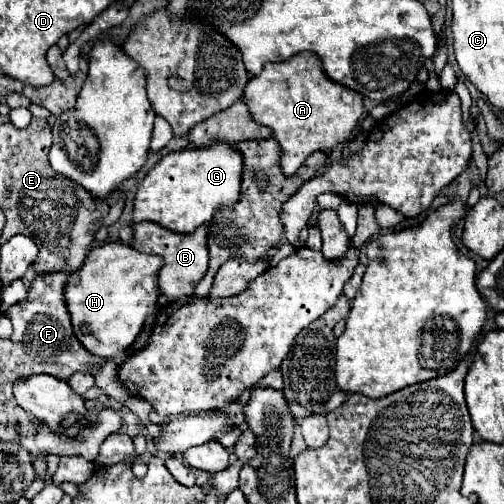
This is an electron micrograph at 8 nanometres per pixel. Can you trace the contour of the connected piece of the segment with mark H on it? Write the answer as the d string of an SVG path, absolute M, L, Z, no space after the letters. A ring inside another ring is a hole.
M105 243L87 253L85 265L69 275L65 299L69 305L77 339L93 355L115 357L131 347L145 325L147 315L159 307L157 273L163 267L163 257L145 255L127 243Z

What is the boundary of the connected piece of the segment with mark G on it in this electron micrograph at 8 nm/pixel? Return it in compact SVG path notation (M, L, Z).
M213 141L207 147L187 147L187 149L171 151L141 181L135 195L133 219L135 223L153 221L177 233L191 233L199 225L209 223L221 207L231 207L237 203L241 191L241 175L243 175L243 157L239 149L227 141Z

